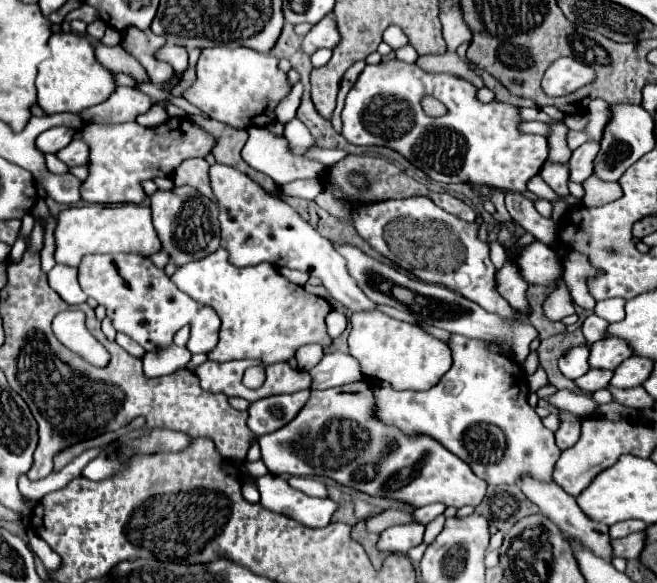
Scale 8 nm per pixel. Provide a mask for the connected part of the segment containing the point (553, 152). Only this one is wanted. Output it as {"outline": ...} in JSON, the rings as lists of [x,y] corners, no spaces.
{"outline":[[[563,122],[551,124],[551,136],[547,138],[547,142],[549,142],[549,160],[551,162],[569,162],[571,150],[567,148],[565,134],[567,134],[567,126]]]}

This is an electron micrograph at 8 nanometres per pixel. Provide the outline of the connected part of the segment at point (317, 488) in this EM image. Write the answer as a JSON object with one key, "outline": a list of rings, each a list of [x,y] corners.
{"outline":[[[295,476],[289,480],[289,484],[309,496],[327,496],[327,486],[321,480],[313,480],[313,478],[301,478]]]}

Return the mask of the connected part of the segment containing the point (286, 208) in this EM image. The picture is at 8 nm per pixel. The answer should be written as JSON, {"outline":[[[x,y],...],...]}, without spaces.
{"outline":[[[213,164],[209,170],[213,196],[219,206],[221,240],[229,252],[229,262],[233,266],[255,266],[269,262],[277,268],[293,268],[317,276],[323,280],[327,292],[343,302],[351,312],[355,310],[375,310],[375,304],[355,286],[355,280],[347,274],[343,258],[335,252],[331,242],[323,238],[309,222],[305,222],[297,210],[293,210],[285,200],[265,192],[247,174],[231,168],[227,164]]]}

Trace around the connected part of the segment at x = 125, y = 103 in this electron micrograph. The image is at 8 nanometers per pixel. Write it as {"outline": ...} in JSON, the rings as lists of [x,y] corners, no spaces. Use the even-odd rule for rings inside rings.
{"outline":[[[119,86],[115,90],[115,94],[111,94],[109,100],[89,108],[87,112],[81,114],[81,118],[87,124],[89,122],[121,124],[121,122],[135,120],[139,114],[145,114],[151,106],[153,106],[153,100],[147,94],[143,94],[141,90]]]}

